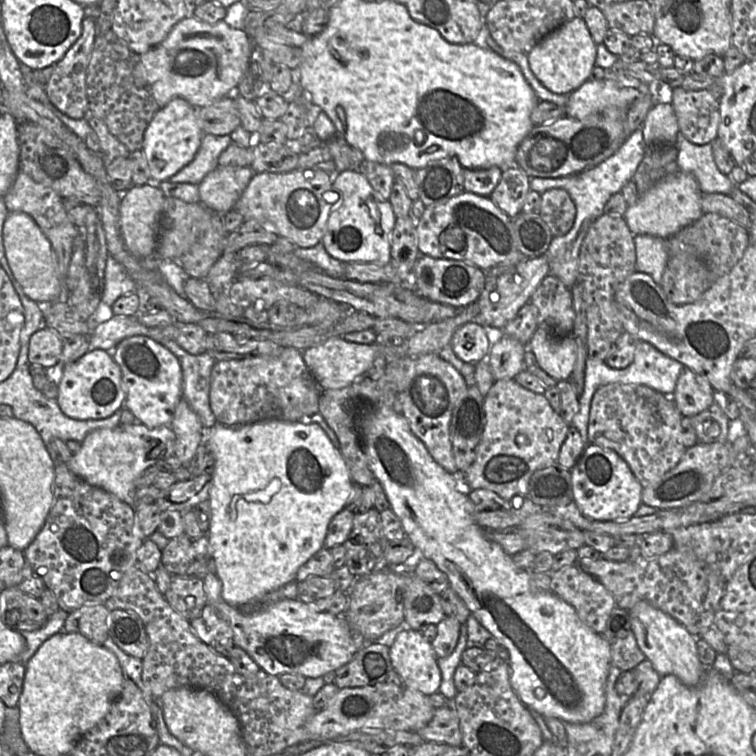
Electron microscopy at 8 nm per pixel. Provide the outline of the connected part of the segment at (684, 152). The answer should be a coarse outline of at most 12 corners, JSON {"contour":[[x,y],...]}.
{"contour":[[679,134],[678,170],[702,194],[730,195],[735,184],[717,168],[711,143]]}

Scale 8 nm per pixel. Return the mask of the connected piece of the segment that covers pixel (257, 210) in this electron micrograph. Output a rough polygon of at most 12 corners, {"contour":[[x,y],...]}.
{"contour":[[323,169],[254,174],[234,208],[300,247],[340,190]]}

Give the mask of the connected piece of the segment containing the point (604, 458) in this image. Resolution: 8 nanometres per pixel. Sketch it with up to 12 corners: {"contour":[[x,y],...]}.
{"contour":[[588,444],[570,472],[589,519],[630,519],[642,485],[614,450]]}

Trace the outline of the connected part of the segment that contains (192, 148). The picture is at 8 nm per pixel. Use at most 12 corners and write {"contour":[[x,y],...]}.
{"contour":[[175,97],[145,129],[151,180],[189,164],[203,134],[197,109]]}

